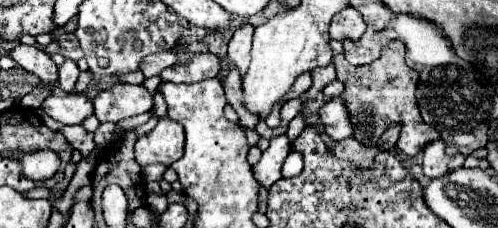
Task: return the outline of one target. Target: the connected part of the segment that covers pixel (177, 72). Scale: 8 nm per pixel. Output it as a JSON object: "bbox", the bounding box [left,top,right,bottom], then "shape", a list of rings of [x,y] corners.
{"bbox":[159,54,221,84],"shape":[[[199,54],[195,60],[191,60],[189,64],[181,64],[181,66],[171,66],[167,70],[163,70],[159,76],[163,82],[183,82],[183,84],[193,84],[193,82],[203,82],[207,78],[215,78],[219,74],[221,66],[219,66],[219,58],[215,54]]]}

